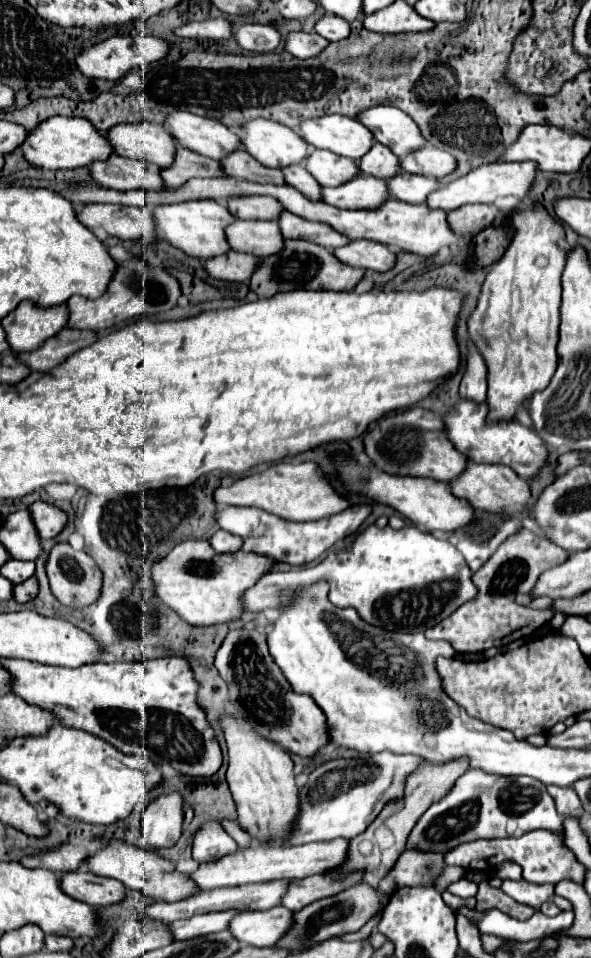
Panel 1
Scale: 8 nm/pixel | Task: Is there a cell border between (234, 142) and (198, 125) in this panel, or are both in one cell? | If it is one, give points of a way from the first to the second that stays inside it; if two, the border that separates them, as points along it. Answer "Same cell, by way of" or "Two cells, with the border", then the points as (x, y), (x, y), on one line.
Same cell, by way of (216, 132)

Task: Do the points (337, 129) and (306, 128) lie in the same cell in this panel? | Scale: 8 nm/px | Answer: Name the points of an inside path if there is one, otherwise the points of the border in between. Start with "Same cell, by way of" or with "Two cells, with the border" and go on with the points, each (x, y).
Same cell, by way of (325, 129)

